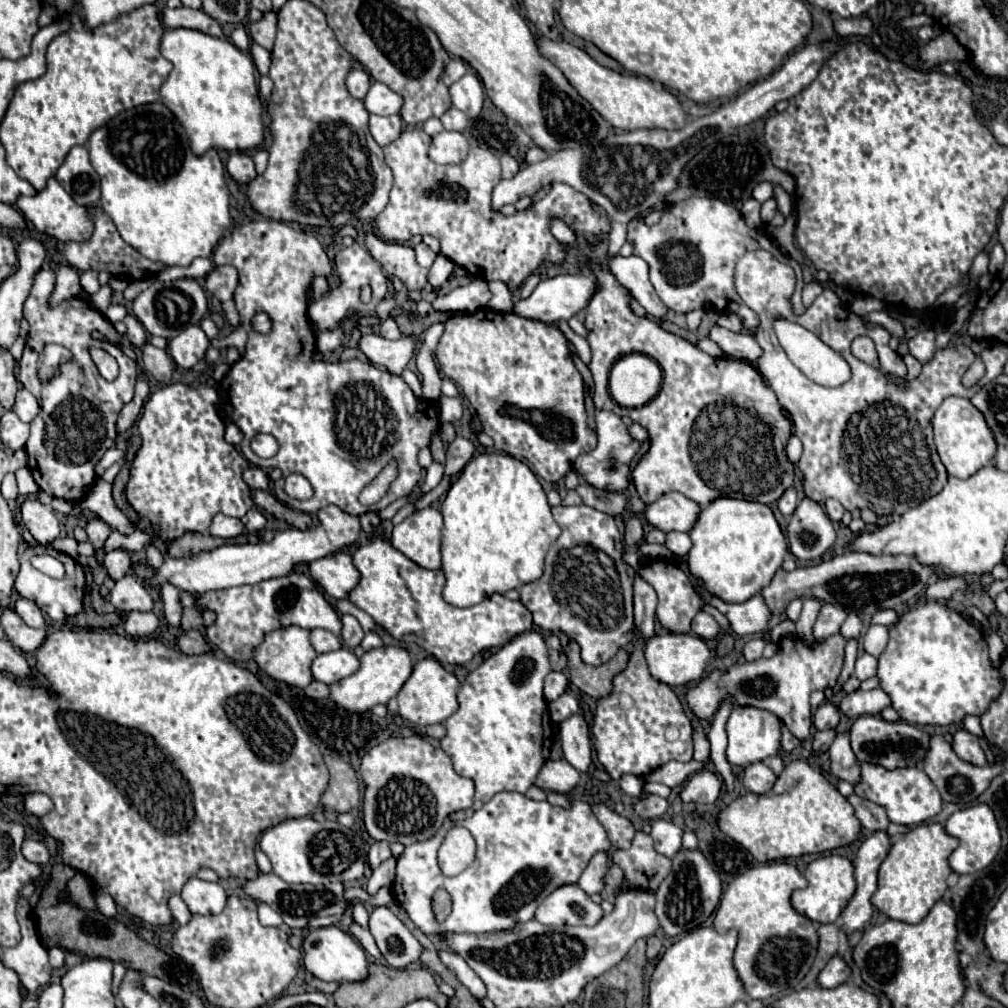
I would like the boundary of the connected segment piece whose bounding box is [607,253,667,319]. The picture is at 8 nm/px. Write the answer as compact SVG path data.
M615 255L607 259L609 271L633 293L633 297L645 307L645 311L657 319L661 319L667 313L667 307L661 303L661 299L655 295L655 289L649 281L649 265L637 257L637 255Z

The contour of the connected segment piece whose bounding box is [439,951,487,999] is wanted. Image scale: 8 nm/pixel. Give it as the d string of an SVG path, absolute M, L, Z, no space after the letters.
M439 951L441 961L451 967L457 975L457 979L477 997L477 999L485 999L487 997L487 987L485 983L475 975L475 971L471 971L471 967L467 967L467 963L463 963L463 959L459 959L459 955L449 953L449 951Z

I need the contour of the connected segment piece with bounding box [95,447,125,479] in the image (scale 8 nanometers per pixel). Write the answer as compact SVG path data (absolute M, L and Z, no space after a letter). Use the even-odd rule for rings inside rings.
M111 447L101 459L99 459L99 463L95 465L95 475L97 475L97 479L101 477L101 473L107 469L107 467L111 467L113 463L117 463L119 459L123 459L123 451L119 451L119 449L115 449L115 447Z

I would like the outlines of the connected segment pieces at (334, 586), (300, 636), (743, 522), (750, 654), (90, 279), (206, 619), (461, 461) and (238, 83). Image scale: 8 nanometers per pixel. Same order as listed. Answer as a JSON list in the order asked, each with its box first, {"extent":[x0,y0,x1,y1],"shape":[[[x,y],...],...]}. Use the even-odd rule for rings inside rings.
[{"extent":[307,553,359,599],"shape":[[[349,553],[321,557],[311,561],[307,567],[311,579],[317,581],[325,593],[335,599],[345,599],[347,591],[351,591],[351,587],[355,587],[359,581],[359,571],[355,571]]]},{"extent":[255,627,317,689],"shape":[[[283,627],[283,629],[271,631],[269,635],[265,635],[265,641],[255,651],[257,665],[269,677],[273,677],[277,681],[285,681],[287,685],[293,685],[299,689],[305,689],[313,681],[311,663],[315,657],[317,657],[317,653],[309,641],[309,631],[301,629],[301,627]]]},{"extent":[689,497,787,603],"shape":[[[717,497],[701,509],[689,531],[693,547],[689,551],[689,571],[701,577],[709,593],[729,603],[743,603],[757,595],[781,567],[787,541],[769,505],[733,497]]]},{"extent":[743,637,767,661],"shape":[[[755,637],[755,639],[747,641],[745,647],[743,647],[743,655],[745,655],[745,659],[747,659],[747,661],[755,661],[755,659],[759,659],[759,657],[763,655],[765,645],[767,645],[767,641],[765,641],[763,637]]]},{"extent":[80,270,101,293],"shape":[[[87,270],[80,275],[80,285],[83,288],[83,291],[87,293],[95,293],[101,287],[98,280],[99,272],[95,270]],[[89,285],[89,287],[87,287]]]},{"extent":[181,593,215,629],"shape":[[[181,593],[181,603],[183,603],[183,619],[181,619],[181,627],[183,629],[199,629],[199,627],[205,627],[209,623],[213,623],[215,615],[211,611],[205,611],[205,613],[199,613],[195,607],[193,607],[193,599],[197,595],[189,595],[189,593]]]},{"extent":[445,437,475,477],"shape":[[[457,437],[447,449],[447,463],[445,463],[447,475],[451,475],[451,477],[459,475],[461,469],[465,467],[465,463],[473,457],[473,453],[475,453],[475,445],[469,439]]]},{"extent":[159,29,263,155],"shape":[[[167,29],[159,45],[161,55],[173,63],[173,71],[161,85],[161,101],[173,111],[177,121],[185,127],[185,133],[195,155],[203,155],[207,149],[225,149],[225,151],[247,151],[257,149],[263,143],[263,121],[261,121],[261,101],[255,83],[253,59],[239,51],[227,39],[211,37],[195,29]]]}]

